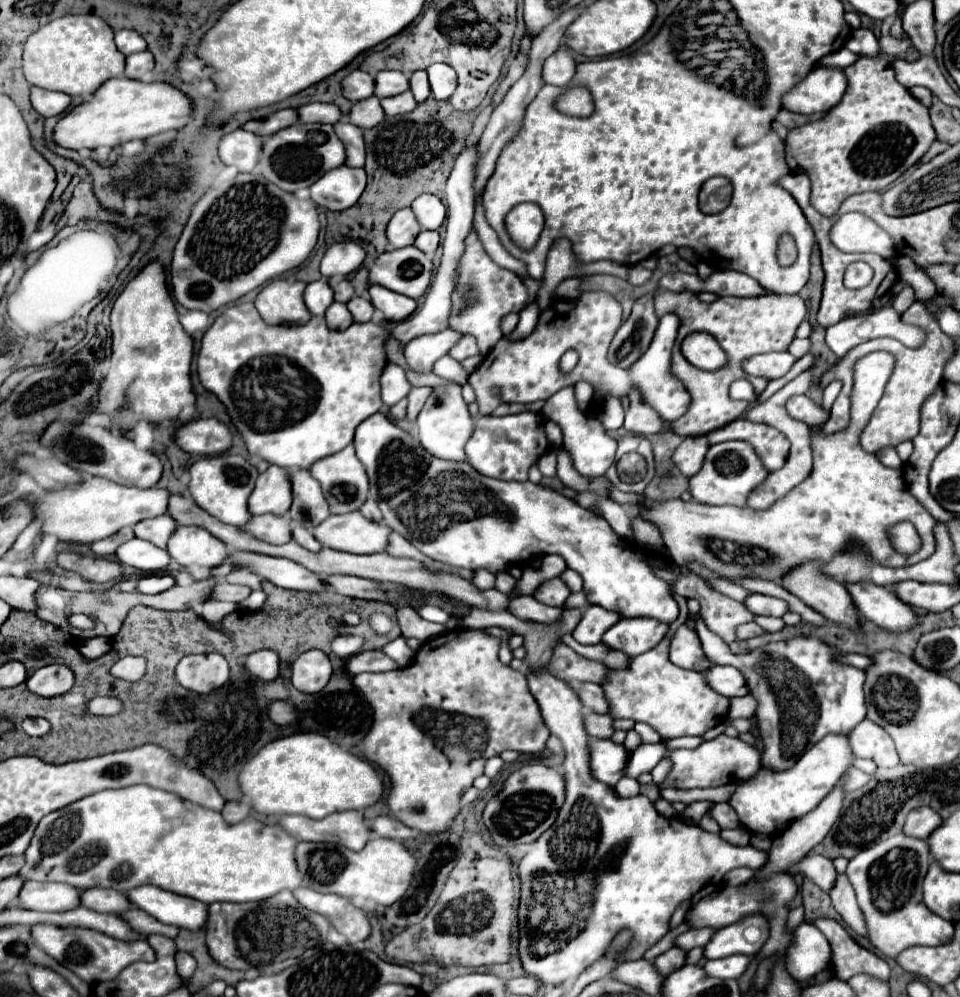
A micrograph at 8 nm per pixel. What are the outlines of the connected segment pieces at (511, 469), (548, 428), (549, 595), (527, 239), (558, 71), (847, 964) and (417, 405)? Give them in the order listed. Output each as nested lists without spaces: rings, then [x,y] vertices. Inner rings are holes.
[[[539,413],[479,417],[475,421],[475,433],[465,445],[471,467],[485,477],[501,481],[527,481],[529,469],[547,453],[547,449],[551,449],[551,445],[543,433],[543,419]]]
[[[545,421],[545,433],[547,433],[547,437],[549,437],[551,445],[561,447],[563,437],[561,437],[561,429],[559,429],[559,425],[557,425],[557,423],[553,423],[553,421]]]
[[[555,577],[555,579],[549,579],[549,581],[543,581],[539,585],[539,589],[533,593],[533,597],[545,605],[553,605],[553,607],[561,607],[565,603],[565,599],[569,597],[569,589],[567,585]]]
[[[519,203],[509,211],[505,218],[507,233],[511,241],[517,247],[523,247],[525,251],[535,247],[543,231],[544,223],[543,211],[535,203]]]
[[[559,47],[551,57],[545,59],[541,77],[543,77],[545,85],[563,87],[573,77],[573,73],[575,73],[575,61],[573,61],[573,57],[563,47]]]
[[[819,917],[811,921],[831,943],[833,949],[833,969],[835,977],[841,981],[847,981],[849,977],[857,973],[869,973],[877,979],[887,981],[889,979],[889,965],[885,959],[875,955],[873,951],[861,947],[843,925],[839,925],[835,919]]]
[[[415,387],[415,389],[411,389],[411,393],[409,393],[409,405],[407,405],[407,421],[415,421],[417,419],[417,413],[421,411],[421,407],[423,407],[423,403],[425,403],[425,399],[429,397],[429,393],[431,393],[431,387]]]

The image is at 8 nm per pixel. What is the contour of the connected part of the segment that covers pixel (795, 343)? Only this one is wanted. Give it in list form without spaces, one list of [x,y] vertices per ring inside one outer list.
[[[793,339],[791,341],[791,345],[789,345],[789,353],[795,357],[795,359],[799,359],[799,357],[803,357],[807,351],[809,351],[809,339]]]

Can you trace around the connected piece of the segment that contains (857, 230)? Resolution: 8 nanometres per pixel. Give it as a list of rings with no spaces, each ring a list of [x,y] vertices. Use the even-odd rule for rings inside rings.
[[[845,213],[831,229],[831,241],[845,253],[893,249],[893,239],[863,213]]]

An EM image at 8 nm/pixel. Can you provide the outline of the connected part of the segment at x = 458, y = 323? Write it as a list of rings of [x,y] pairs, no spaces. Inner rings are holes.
[[[469,233],[465,245],[467,249],[465,257],[461,259],[461,279],[457,285],[457,293],[453,293],[453,313],[449,323],[451,329],[473,335],[479,343],[481,355],[487,355],[501,339],[499,317],[511,311],[519,313],[527,305],[527,289],[513,271],[507,271],[491,261],[473,233]]]

